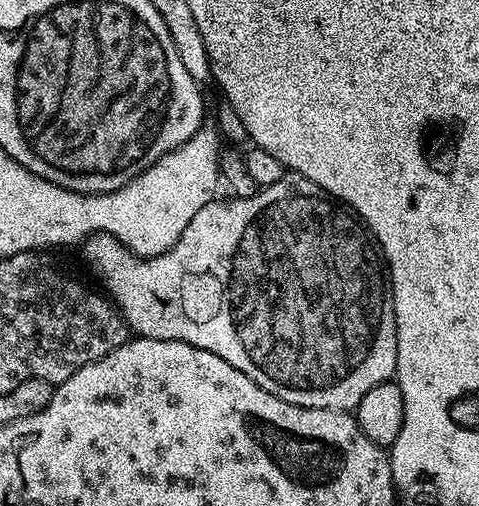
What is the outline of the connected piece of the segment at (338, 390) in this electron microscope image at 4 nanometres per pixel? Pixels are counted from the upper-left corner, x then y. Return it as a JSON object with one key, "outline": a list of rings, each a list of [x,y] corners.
{"outline":[[[286,173],[285,177],[280,178],[275,184],[260,187],[255,196],[230,197],[228,201],[214,200],[199,208],[199,212],[195,212],[195,217],[191,220],[191,224],[187,224],[179,241],[159,256],[140,258],[110,234],[90,234],[80,247],[81,254],[85,257],[90,272],[105,285],[104,293],[125,317],[126,324],[136,337],[186,342],[195,348],[203,348],[219,356],[219,360],[227,360],[227,364],[243,372],[243,376],[251,376],[251,380],[255,380],[259,388],[271,392],[271,396],[287,400],[287,404],[303,408],[356,411],[359,400],[363,400],[363,396],[367,396],[371,388],[390,381],[397,373],[397,329],[393,311],[393,293],[389,291],[389,275],[385,259],[373,235],[344,202],[338,202],[326,190],[319,188],[319,184],[307,180],[302,174]]]}

